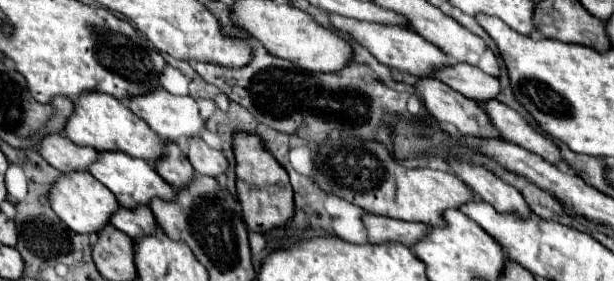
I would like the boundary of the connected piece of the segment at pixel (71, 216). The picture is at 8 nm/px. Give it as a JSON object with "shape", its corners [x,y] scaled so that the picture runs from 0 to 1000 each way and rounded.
{"shape":[[[119,601],[112,616],[99,616],[99,630],[93,630],[90,651],[83,658],[77,701],[93,772],[122,829],[164,822],[178,794],[178,772],[194,744],[194,722],[184,701],[184,687],[161,644],[155,644],[155,630],[138,601]]]}

